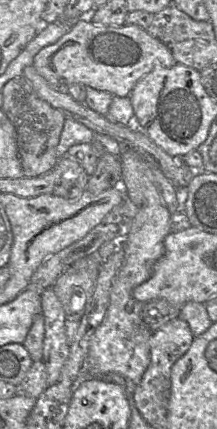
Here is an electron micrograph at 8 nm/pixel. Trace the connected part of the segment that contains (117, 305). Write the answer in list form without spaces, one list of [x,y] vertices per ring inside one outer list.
[[[131,148],[122,150],[120,161],[122,178],[117,184],[126,185],[126,194],[137,206],[138,211],[127,236],[122,240],[124,262],[113,280],[106,315],[91,338],[81,376],[94,378],[107,373],[117,373],[136,385],[150,363],[149,343],[153,332],[141,317],[145,303],[136,300],[132,292],[152,276],[156,262],[164,254],[164,239],[172,232],[171,213],[155,185],[145,174],[147,162]]]

